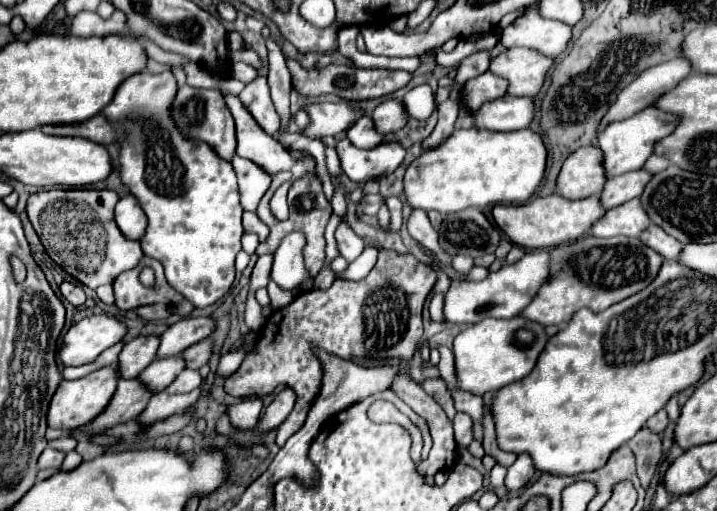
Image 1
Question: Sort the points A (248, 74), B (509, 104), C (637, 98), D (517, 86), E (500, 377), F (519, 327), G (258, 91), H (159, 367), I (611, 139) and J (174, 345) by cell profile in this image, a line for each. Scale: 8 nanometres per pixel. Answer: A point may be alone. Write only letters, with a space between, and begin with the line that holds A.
A
B
C
D
E F
G
H
I
J

